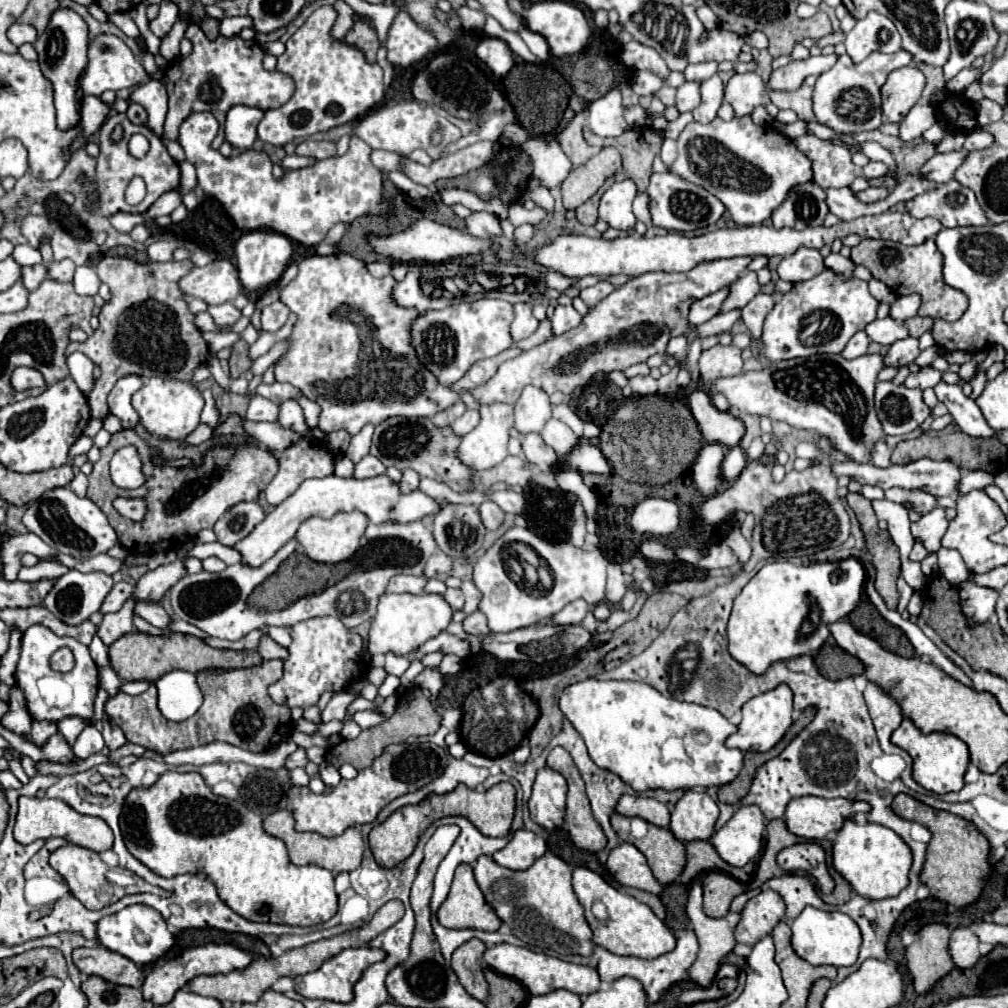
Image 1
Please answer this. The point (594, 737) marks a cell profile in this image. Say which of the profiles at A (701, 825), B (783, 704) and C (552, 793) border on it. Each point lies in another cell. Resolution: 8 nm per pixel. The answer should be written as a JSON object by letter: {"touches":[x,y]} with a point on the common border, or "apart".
{"A":{"touches":[695,787]},"B":{"touches":[732,747]},"C":"apart"}

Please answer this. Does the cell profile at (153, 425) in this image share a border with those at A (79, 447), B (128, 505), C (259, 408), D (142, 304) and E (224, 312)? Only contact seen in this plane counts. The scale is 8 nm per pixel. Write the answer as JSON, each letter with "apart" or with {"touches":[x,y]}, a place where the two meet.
{"A":"apart","B":"apart","C":"apart","D":{"touches":[167,377]},"E":"apart"}

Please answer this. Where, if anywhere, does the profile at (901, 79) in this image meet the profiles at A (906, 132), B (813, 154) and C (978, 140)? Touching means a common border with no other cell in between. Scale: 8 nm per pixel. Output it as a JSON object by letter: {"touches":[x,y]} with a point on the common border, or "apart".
{"A":{"touches":[909,109]},"B":"apart","C":"apart"}

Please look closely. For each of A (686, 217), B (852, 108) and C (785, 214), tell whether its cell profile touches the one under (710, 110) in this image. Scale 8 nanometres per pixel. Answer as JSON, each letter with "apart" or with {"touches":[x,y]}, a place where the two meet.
{"A":"apart","B":"apart","C":"apart"}

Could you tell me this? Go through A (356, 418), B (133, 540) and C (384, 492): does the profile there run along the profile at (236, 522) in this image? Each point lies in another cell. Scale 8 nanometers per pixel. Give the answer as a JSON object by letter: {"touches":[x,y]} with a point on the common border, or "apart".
{"A":"apart","B":{"touches":[231,507]},"C":{"touches":[250,532]}}

